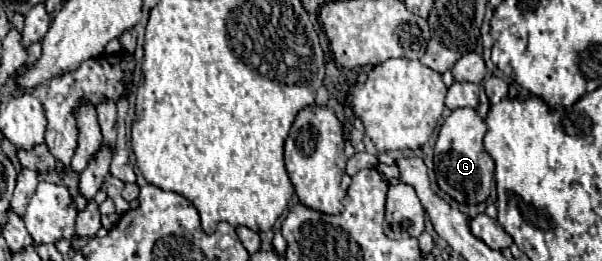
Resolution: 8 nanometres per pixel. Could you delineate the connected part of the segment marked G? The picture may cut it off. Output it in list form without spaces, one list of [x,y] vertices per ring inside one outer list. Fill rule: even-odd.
[[[474,108],[454,110],[440,126],[440,134],[438,134],[436,148],[434,148],[434,170],[436,170],[438,186],[460,204],[480,204],[490,194],[490,186],[494,180],[494,160],[484,150],[484,144],[482,144],[484,134],[486,134],[486,122],[482,120],[482,116]]]

